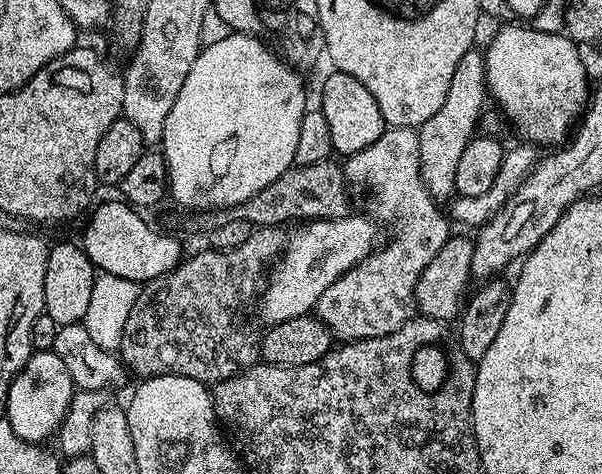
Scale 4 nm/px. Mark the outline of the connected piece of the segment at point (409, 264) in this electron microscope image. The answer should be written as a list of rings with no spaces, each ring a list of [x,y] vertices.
[[[386,127],[385,133],[375,138],[375,142],[367,146],[367,150],[359,150],[344,161],[343,171],[350,185],[366,184],[369,187],[369,208],[378,221],[397,220],[397,237],[386,248],[378,247],[373,255],[347,270],[347,274],[343,274],[334,284],[327,286],[327,290],[323,290],[319,298],[315,309],[316,315],[328,326],[338,341],[348,342],[391,334],[414,315],[413,291],[419,282],[419,274],[423,274],[427,262],[431,262],[431,258],[435,258],[435,254],[443,250],[451,235],[451,229],[450,221],[443,212],[441,217],[441,212],[437,209],[440,207],[422,185],[419,138],[414,129]]]

